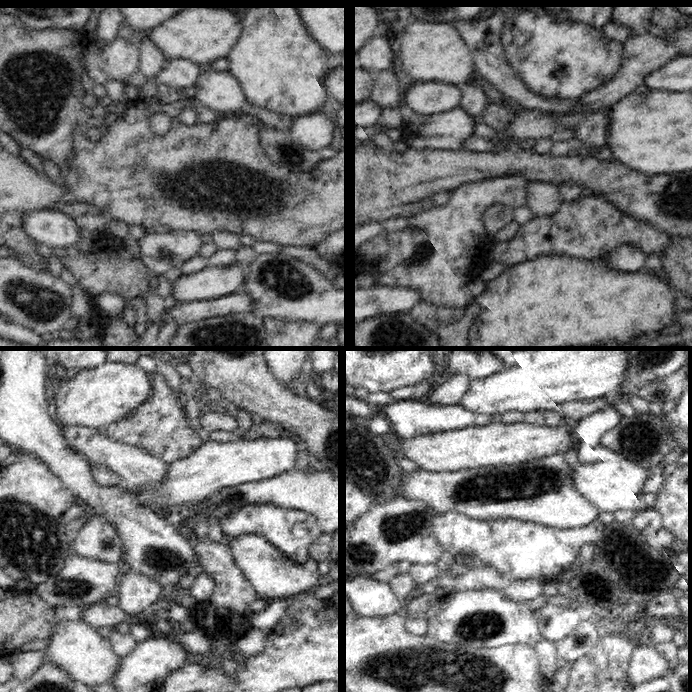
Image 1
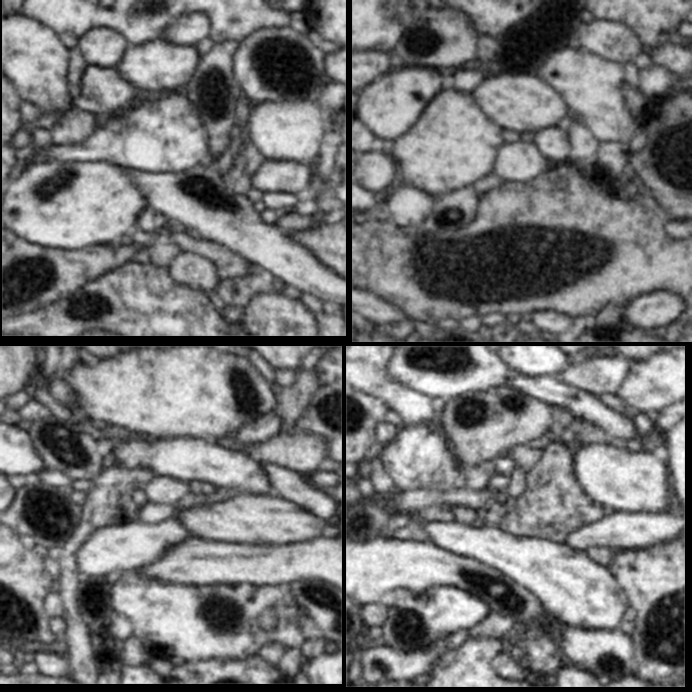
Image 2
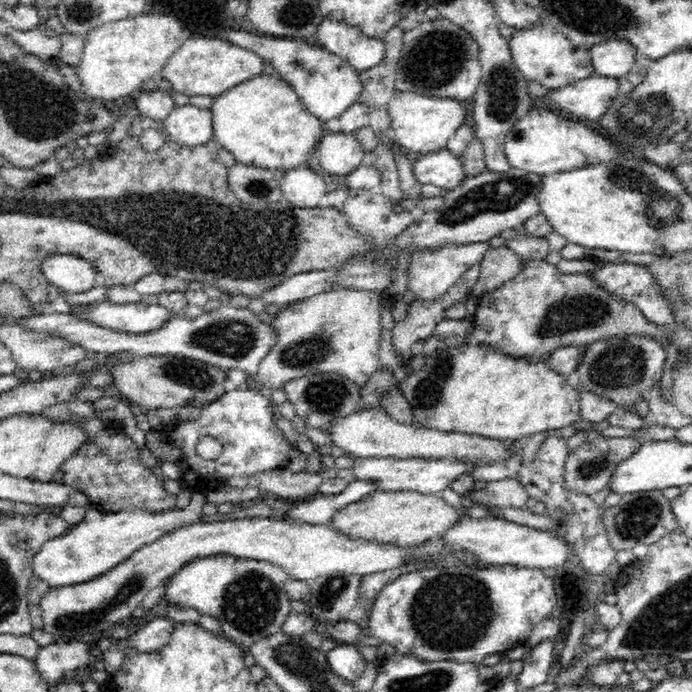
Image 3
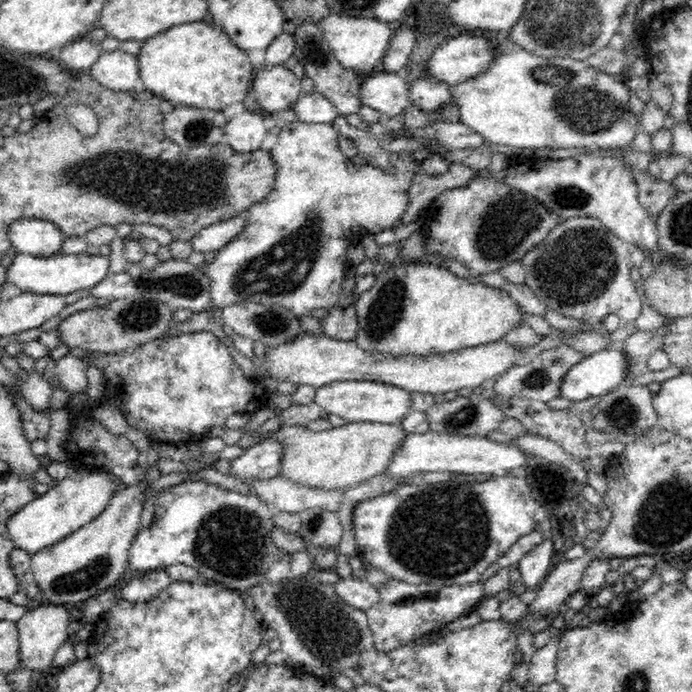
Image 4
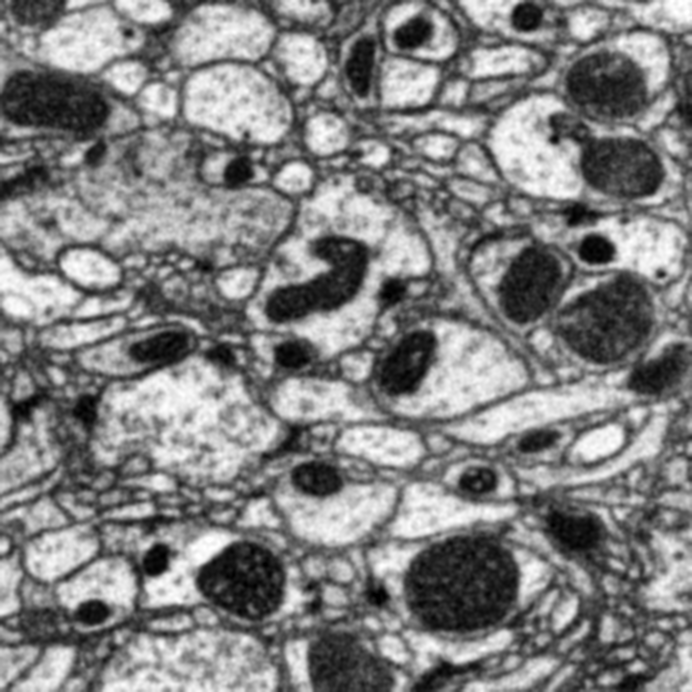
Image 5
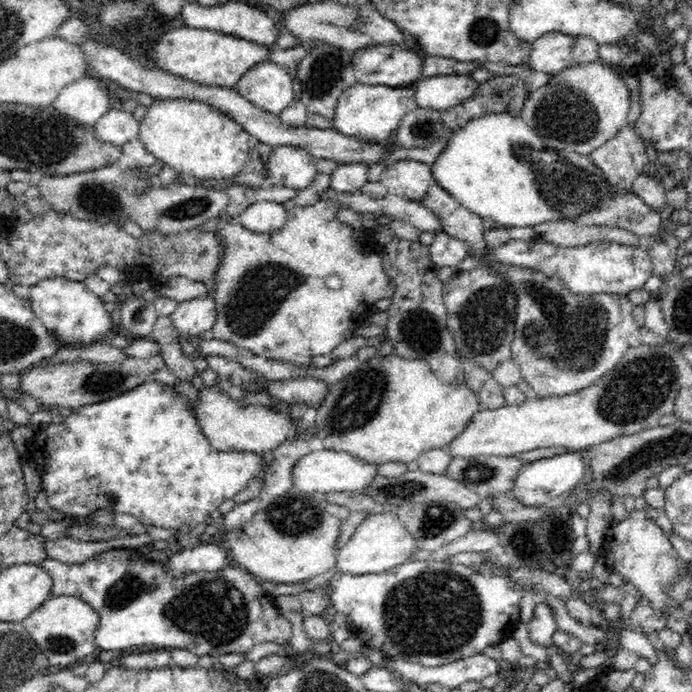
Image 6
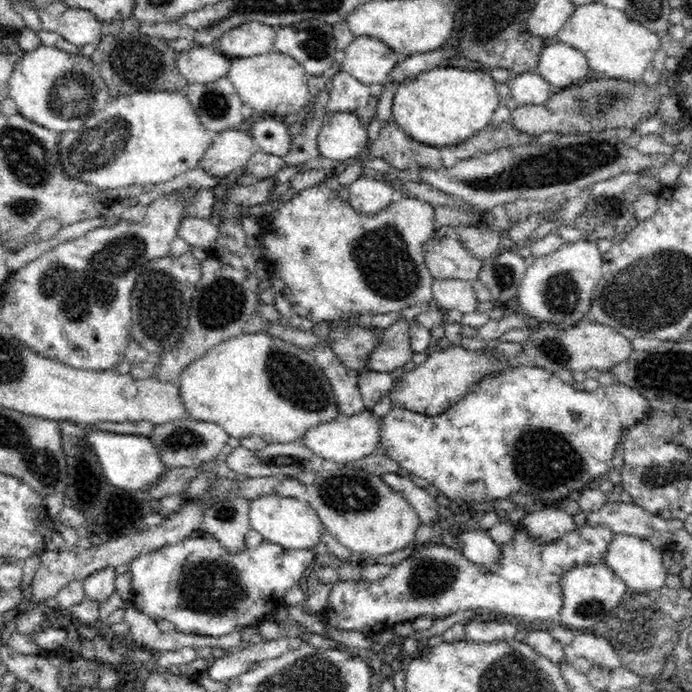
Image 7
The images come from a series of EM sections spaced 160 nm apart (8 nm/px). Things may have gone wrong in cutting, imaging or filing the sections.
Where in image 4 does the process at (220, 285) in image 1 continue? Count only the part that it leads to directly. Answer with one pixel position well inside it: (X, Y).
(63, 274)

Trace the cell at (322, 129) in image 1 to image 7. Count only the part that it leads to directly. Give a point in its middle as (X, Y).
(367, 196)

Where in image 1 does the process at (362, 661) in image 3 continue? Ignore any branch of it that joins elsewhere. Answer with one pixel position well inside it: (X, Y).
(368, 597)

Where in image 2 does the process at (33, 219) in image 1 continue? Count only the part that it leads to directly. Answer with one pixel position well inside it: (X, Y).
(658, 308)

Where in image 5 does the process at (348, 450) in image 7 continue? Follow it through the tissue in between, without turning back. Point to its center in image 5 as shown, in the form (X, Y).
(385, 446)

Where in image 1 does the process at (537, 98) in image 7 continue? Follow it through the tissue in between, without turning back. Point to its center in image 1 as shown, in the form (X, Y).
(218, 90)

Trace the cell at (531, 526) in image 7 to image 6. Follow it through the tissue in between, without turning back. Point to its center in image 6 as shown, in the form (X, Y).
(68, 551)

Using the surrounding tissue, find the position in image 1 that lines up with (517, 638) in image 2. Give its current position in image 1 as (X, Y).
(183, 561)

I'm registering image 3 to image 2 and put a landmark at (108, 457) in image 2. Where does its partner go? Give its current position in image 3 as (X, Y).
(572, 462)

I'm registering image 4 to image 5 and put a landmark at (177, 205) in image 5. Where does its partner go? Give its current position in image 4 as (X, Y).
(134, 171)

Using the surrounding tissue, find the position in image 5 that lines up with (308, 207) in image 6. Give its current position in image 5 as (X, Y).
(341, 176)

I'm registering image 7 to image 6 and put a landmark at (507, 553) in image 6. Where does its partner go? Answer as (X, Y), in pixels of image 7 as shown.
(135, 528)

